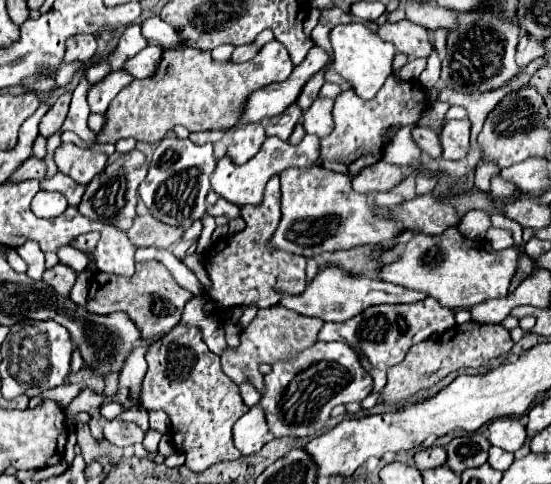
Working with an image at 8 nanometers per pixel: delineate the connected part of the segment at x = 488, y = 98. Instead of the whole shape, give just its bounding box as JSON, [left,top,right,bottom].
[438,88,510,146]

